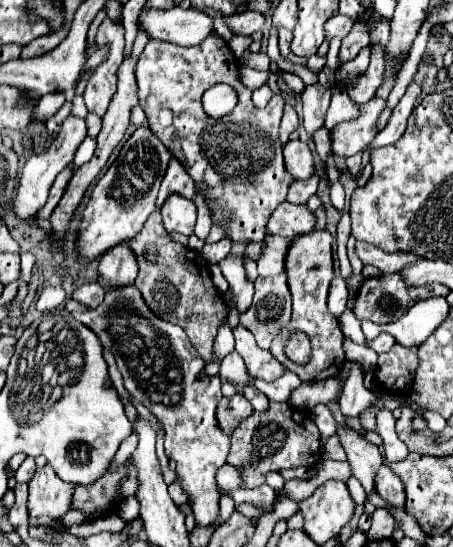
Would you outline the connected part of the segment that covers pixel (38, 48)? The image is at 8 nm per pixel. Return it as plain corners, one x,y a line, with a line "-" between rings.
70,19
60,27
60,31
54,31
52,35
44,35
44,37
38,37
34,39
32,43
28,43
28,47
22,49
22,59
28,59
28,57
38,57
38,55
44,55
48,51
52,51
70,31

